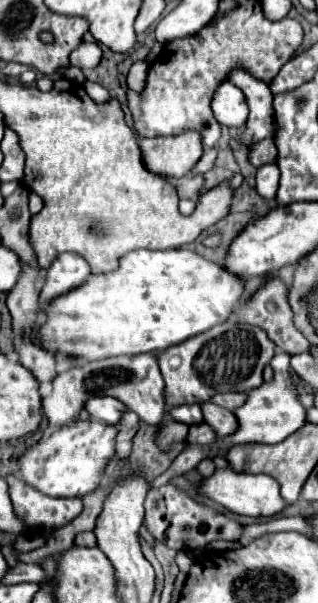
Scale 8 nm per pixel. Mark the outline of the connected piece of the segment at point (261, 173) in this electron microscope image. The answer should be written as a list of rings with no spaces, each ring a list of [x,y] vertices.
[[[264,164],[256,172],[256,190],[264,198],[274,198],[274,192],[278,190],[278,166],[276,164]]]

